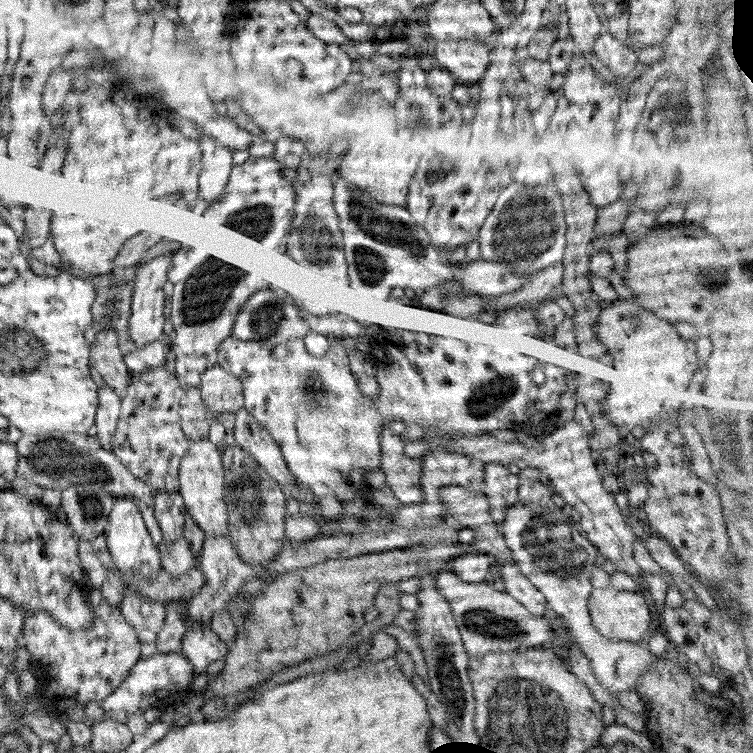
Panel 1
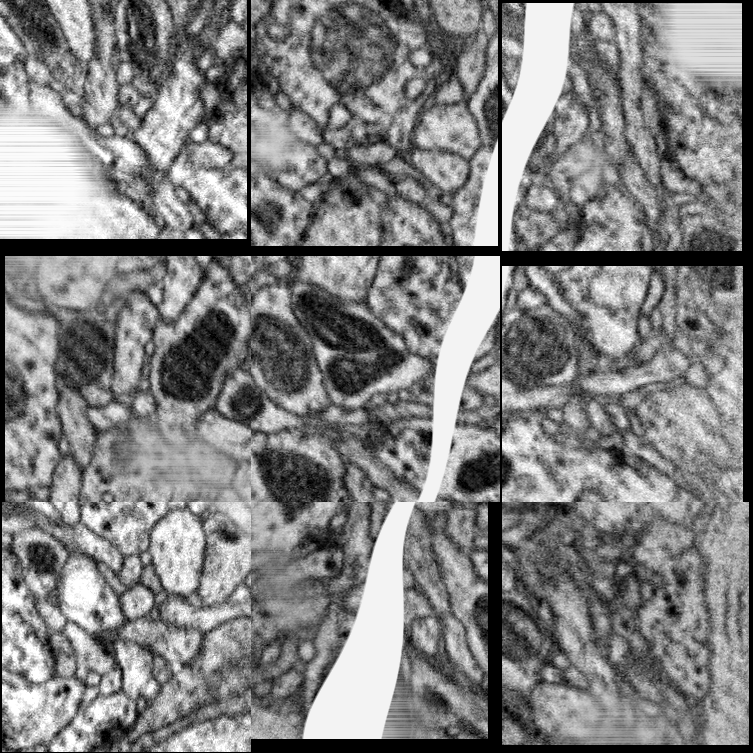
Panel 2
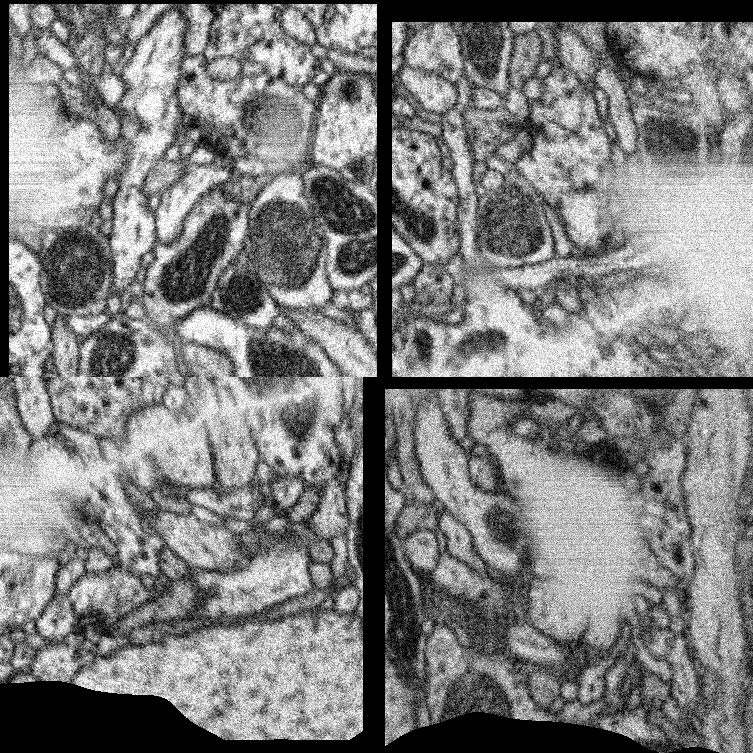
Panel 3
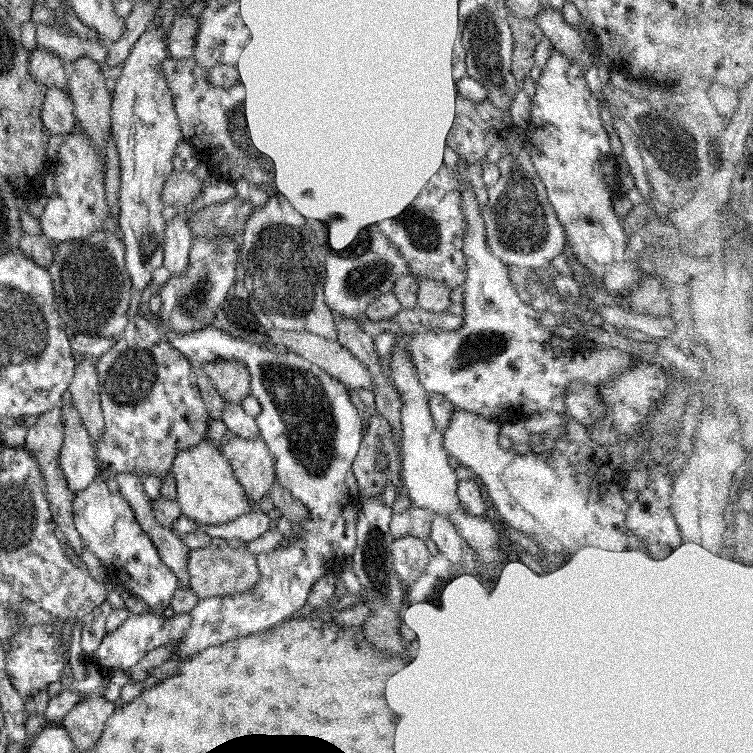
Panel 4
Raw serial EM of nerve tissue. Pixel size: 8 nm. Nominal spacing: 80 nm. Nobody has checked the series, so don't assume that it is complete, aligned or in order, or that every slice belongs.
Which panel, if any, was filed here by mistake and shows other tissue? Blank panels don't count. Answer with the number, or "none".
none

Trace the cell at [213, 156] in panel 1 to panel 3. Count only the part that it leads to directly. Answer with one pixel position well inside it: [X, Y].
[179, 200]

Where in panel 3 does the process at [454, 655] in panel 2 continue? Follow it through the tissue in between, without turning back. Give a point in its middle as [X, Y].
[459, 542]

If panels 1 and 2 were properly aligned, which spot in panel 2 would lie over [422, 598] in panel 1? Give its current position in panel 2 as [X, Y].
[326, 649]

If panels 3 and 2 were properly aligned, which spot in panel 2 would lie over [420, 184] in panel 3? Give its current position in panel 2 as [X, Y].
[419, 283]

